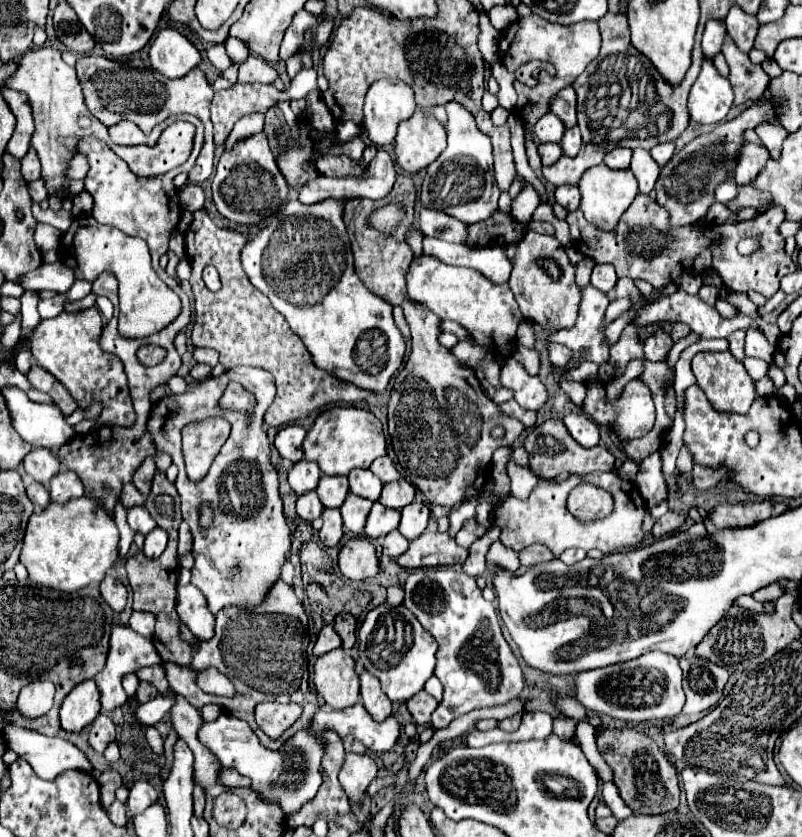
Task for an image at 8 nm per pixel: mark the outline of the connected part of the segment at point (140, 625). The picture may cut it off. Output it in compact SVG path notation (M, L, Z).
M133 613L131 619L129 619L129 625L139 635L151 637L153 635L153 627L155 627L155 615L153 613Z

